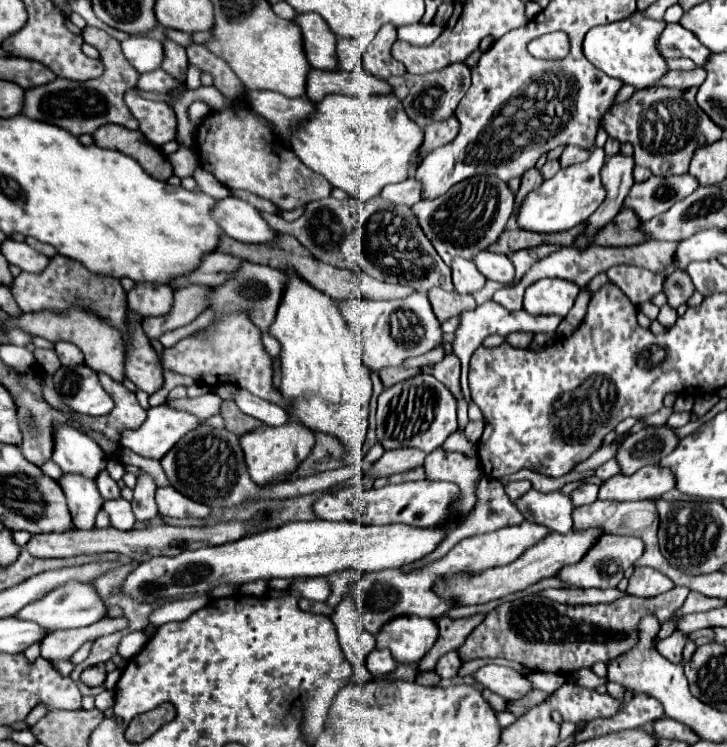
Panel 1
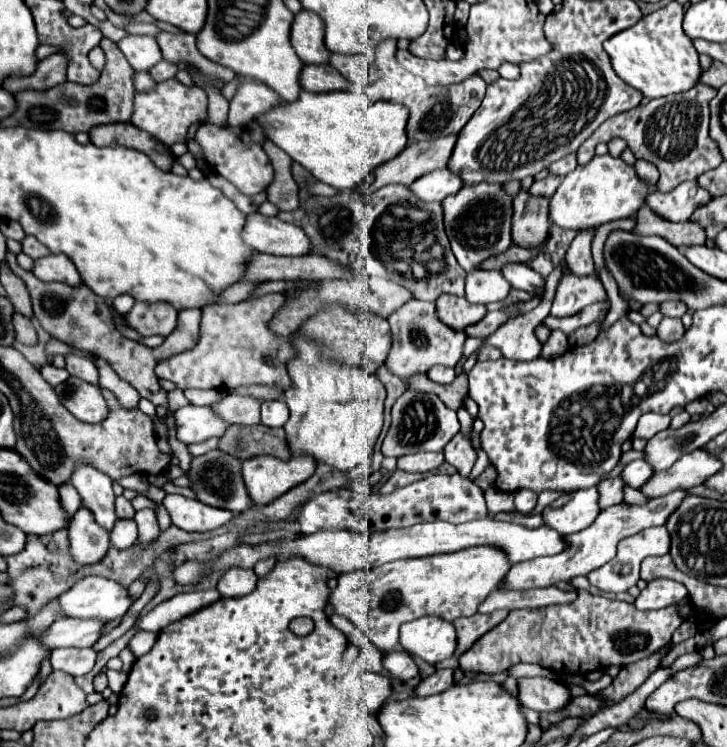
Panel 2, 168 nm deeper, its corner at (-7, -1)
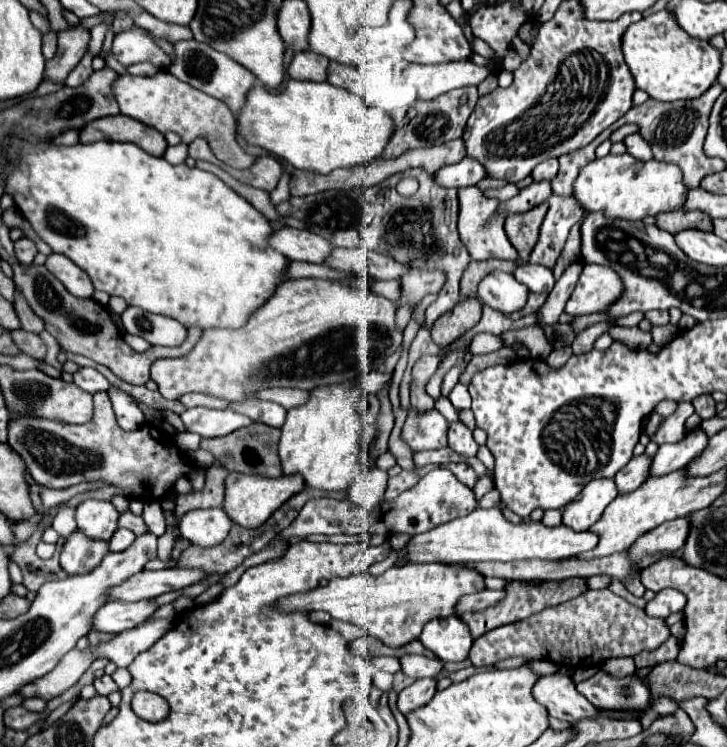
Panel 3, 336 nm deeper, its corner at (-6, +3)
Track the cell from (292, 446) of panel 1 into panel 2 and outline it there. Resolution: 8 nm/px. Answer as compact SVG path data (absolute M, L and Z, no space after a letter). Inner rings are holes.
M253 457L251 461L245 461L243 463L243 483L253 501L253 507L265 507L277 497L281 497L283 493L287 493L289 489L301 485L313 475L315 467L317 463L311 461L311 457L291 457L289 461L279 461L275 457Z

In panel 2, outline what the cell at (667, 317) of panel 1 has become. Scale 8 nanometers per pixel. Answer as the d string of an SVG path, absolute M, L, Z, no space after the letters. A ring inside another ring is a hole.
M665 317L661 321L661 325L657 327L657 335L661 341L667 341L667 343L673 343L673 341L679 341L683 337L685 329L683 329L683 323L681 319L671 319L671 317Z

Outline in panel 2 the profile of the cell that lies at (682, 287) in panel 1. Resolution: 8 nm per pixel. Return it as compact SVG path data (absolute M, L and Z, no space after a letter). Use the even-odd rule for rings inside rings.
M667 301L667 303L661 303L659 305L659 311L665 317L681 317L687 311L687 307L681 301Z

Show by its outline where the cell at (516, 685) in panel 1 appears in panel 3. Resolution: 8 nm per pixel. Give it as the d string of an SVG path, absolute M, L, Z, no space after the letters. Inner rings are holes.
M562 673L542 675L532 689L532 697L546 707L550 717L568 721L570 725L584 717L596 717L598 713L598 709L576 691L572 677Z

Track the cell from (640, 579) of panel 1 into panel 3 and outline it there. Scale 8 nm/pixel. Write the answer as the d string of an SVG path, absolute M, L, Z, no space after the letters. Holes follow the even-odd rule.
M662 589L654 595L652 601L646 603L646 613L650 617L668 617L670 613L682 611L686 605L686 597L684 593L680 593L678 589Z

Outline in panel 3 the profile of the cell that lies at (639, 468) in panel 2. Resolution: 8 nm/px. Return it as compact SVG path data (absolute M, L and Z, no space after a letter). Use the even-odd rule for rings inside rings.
M698 429L696 433L690 433L680 443L660 445L656 455L652 457L650 477L662 477L674 469L682 469L686 465L686 461L700 455L700 451L706 447L706 443L708 443L708 435L702 429Z

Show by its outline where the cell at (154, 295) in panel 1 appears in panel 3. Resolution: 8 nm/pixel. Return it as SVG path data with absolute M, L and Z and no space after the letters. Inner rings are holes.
M128 307L122 313L122 325L126 333L144 337L152 345L182 345L186 339L186 327L166 315L154 315L138 307Z

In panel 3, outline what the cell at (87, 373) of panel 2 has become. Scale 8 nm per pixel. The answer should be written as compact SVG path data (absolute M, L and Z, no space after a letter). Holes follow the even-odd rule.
M80 367L74 375L74 383L80 387L80 389L86 389L88 393L98 393L98 391L106 391L110 387L108 379L98 373L96 369L92 367Z

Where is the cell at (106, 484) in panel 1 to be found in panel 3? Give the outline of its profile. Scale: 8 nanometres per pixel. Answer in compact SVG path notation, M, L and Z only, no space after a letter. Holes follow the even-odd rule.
M128 509L128 511L124 511L124 513L120 513L118 527L126 527L126 529L134 531L136 535L140 535L140 533L144 533L144 531L146 531L146 523L144 523L144 519L142 519L140 515L134 515L130 509Z

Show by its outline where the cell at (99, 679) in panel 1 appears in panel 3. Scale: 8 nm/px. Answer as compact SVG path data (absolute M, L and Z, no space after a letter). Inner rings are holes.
M100 675L100 677L96 677L94 679L94 687L96 687L96 691L98 691L98 695L108 695L108 693L112 693L112 691L116 691L118 687L116 687L116 683L110 679L110 675Z

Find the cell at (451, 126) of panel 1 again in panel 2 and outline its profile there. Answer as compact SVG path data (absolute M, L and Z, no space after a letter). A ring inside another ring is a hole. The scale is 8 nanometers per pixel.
M447 135L435 141L419 141L407 145L395 159L379 165L379 169L375 169L375 179L367 185L359 185L357 191L371 195L383 185L391 183L411 185L421 175L447 167L455 141L457 135Z

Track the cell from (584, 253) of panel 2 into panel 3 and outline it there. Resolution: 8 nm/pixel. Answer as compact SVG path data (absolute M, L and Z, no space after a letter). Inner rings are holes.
M574 261L574 263L570 263L570 265L564 269L562 277L560 277L558 283L554 285L554 289L550 291L546 303L544 303L544 305L540 307L540 311L538 311L538 313L540 313L540 321L538 321L540 327L558 321L558 317L560 317L560 313L564 311L564 305L566 305L572 289L574 289L574 285L578 283L578 277L580 277L580 273L582 273L582 267L584 267L584 263Z

